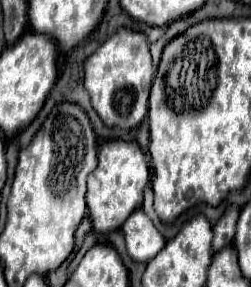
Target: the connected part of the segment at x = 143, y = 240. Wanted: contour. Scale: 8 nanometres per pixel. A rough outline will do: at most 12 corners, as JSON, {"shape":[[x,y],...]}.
{"shape":[[142,208],[122,226],[128,254],[152,260],[166,244]]}

